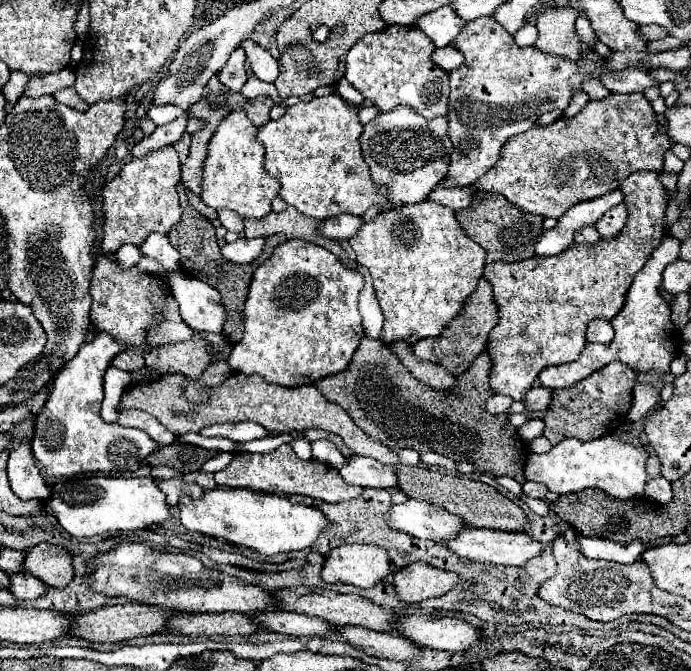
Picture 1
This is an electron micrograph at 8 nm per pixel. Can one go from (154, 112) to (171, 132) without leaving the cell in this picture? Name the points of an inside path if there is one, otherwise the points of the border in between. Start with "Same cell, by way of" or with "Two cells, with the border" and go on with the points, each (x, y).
Two cells, with the border (157, 126), (164, 126), (165, 124), (171, 122), (171, 120), (174, 120), (179, 116), (187, 114)

